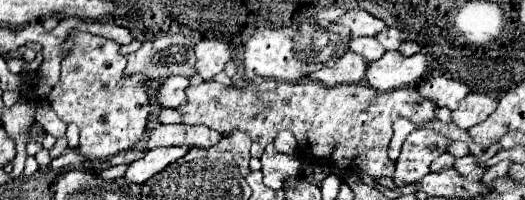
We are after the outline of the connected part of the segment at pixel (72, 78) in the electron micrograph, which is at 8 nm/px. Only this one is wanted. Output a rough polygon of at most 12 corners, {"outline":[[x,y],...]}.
{"outline":[[72,30],[60,82],[20,94],[80,128],[80,154],[142,146],[150,98],[122,44]]}

